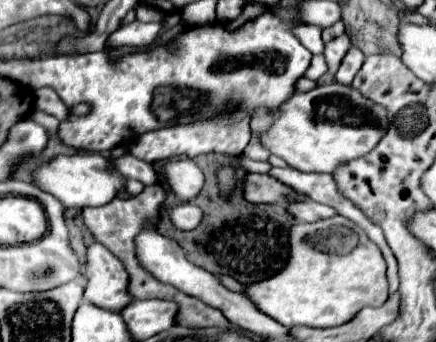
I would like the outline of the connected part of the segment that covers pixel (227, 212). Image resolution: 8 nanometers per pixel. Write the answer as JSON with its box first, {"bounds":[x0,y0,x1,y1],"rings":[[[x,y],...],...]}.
{"bounds":[158,154,292,284],"rings":[[[202,154],[202,156],[194,156],[194,162],[202,168],[206,176],[204,188],[200,192],[204,200],[202,202],[198,202],[200,198],[192,200],[192,204],[198,204],[204,210],[204,218],[200,226],[190,232],[176,230],[162,210],[158,232],[162,236],[176,240],[192,264],[212,274],[228,274],[242,284],[250,284],[278,272],[284,266],[284,260],[288,256],[288,228],[292,224],[292,216],[284,210],[282,204],[250,204],[240,194],[222,198],[220,184],[218,184],[218,170],[222,166],[232,164],[230,156]]]}

